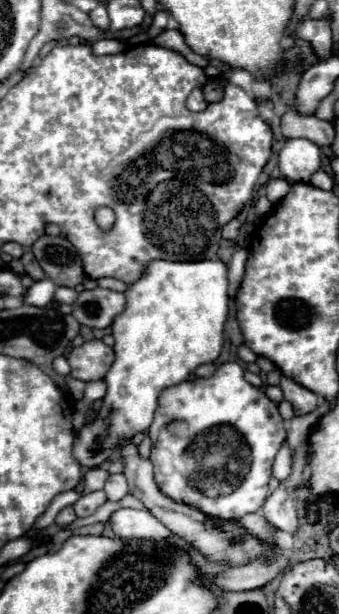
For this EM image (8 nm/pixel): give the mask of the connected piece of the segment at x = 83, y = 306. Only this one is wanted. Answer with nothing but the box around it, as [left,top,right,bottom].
[72,289,124,329]

